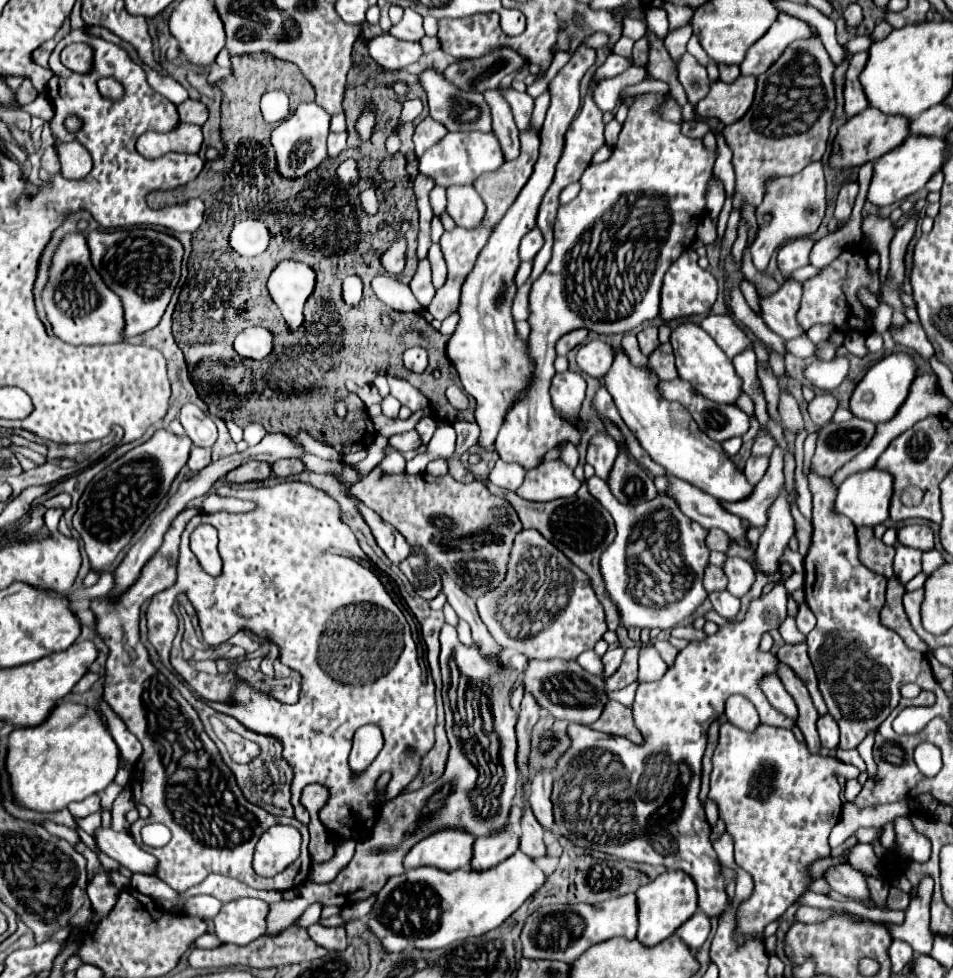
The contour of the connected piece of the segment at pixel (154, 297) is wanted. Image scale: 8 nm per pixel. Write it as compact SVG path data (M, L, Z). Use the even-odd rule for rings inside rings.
M151 228L115 230L115 232L93 230L87 234L87 244L93 268L97 268L105 284L123 302L125 312L123 336L137 336L155 328L179 282L183 246L173 236Z

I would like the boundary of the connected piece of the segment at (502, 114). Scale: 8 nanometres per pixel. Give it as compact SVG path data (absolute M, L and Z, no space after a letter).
M489 90L483 94L485 102L491 108L491 116L493 116L493 130L501 142L503 148L503 156L505 160L513 160L519 154L519 130L515 126L513 114L509 104L503 100L499 90Z

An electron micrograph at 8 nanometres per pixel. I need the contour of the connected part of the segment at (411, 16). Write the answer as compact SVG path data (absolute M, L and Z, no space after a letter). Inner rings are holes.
M405 10L403 20L389 28L389 34L399 40L419 40L421 36L425 36L423 18L417 16L417 12L413 10Z

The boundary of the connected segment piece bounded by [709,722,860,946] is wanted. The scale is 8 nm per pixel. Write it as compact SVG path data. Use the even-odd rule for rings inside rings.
M731 722L721 724L719 744L713 754L713 772L711 772L711 792L719 806L719 816L727 824L727 832L735 840L735 862L751 874L755 888L751 896L741 902L737 910L737 928L735 928L735 942L739 946L745 944L749 936L757 940L765 940L763 928L777 920L789 906L793 906L811 884L809 866L819 858L827 858L831 854L829 848L829 832L837 824L841 816L841 786L838 776L848 779L857 778L860 772L851 764L843 764L837 758L827 758L821 754L811 754L805 742L797 742L791 730L787 728L773 728L761 724L755 732L745 732ZM743 922L753 928L753 932L743 930Z

